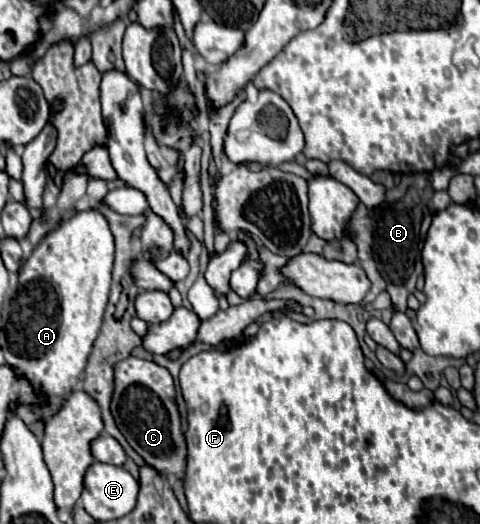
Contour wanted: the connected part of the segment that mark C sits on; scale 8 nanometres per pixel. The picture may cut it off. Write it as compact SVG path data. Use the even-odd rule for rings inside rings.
M127 357L115 365L115 395L111 411L117 427L147 465L153 465L161 475L173 475L179 481L185 481L187 445L175 395L173 377L165 367L137 357Z

